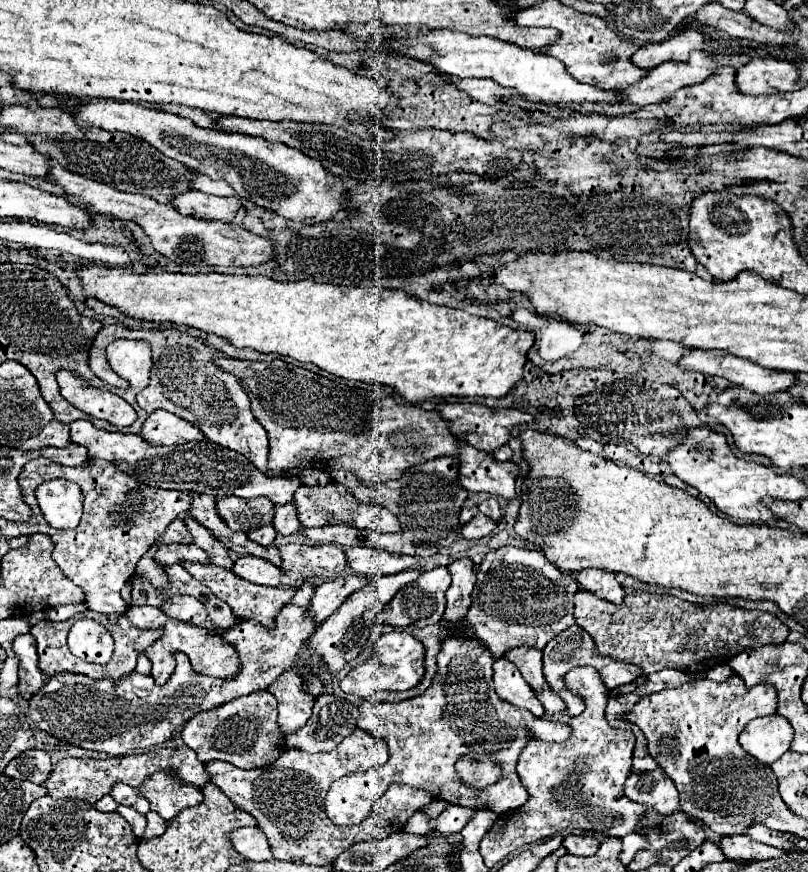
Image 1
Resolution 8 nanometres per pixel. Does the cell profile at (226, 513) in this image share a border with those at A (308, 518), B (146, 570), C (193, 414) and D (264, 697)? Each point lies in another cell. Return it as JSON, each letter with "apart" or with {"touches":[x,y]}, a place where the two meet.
{"A":"apart","B":"apart","C":"apart","D":"apart"}

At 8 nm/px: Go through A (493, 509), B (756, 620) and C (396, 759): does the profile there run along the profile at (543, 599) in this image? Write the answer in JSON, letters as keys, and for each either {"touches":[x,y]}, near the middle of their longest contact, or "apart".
{"A":"apart","B":{"touches":[574,605]},"C":{"touches":[478,643]}}

